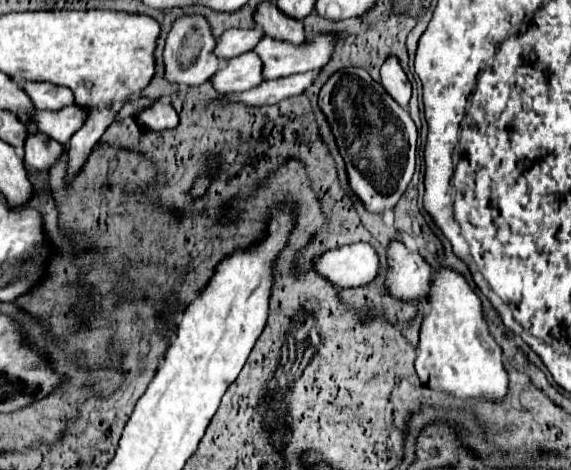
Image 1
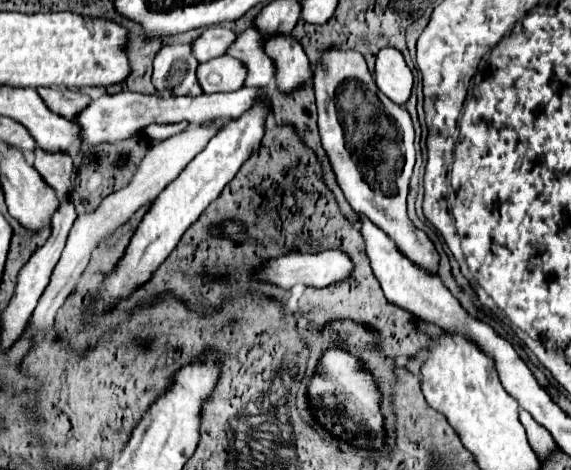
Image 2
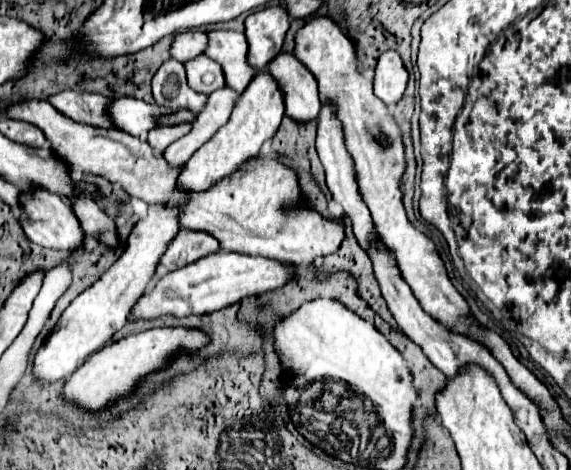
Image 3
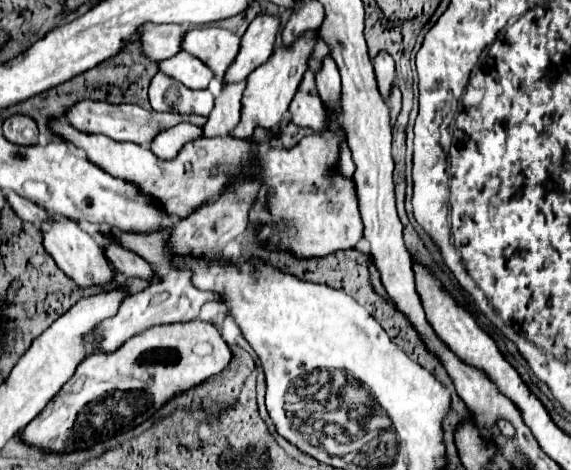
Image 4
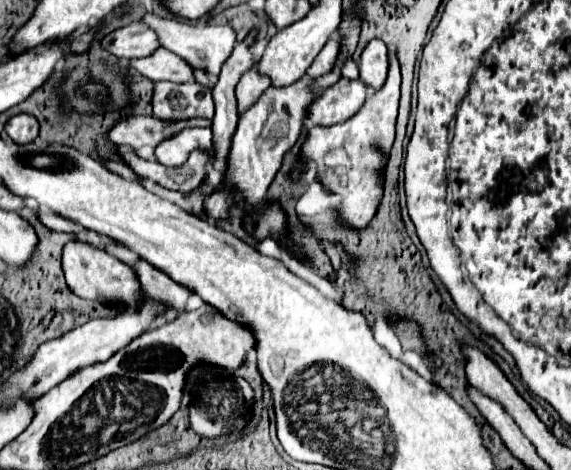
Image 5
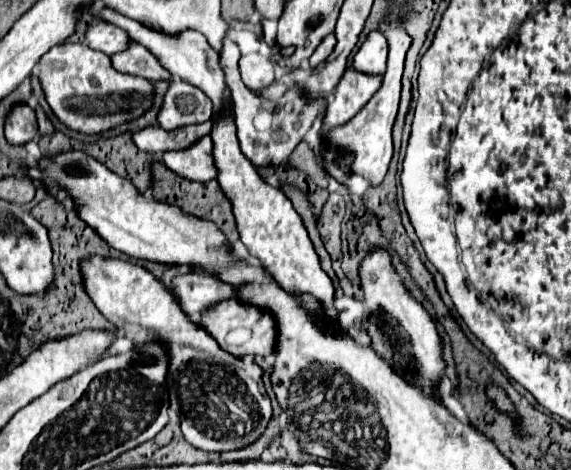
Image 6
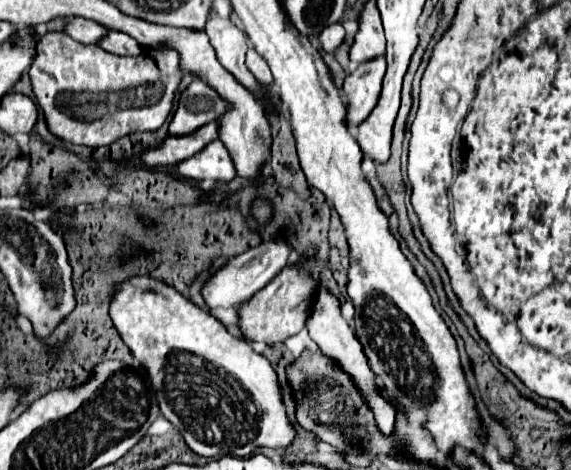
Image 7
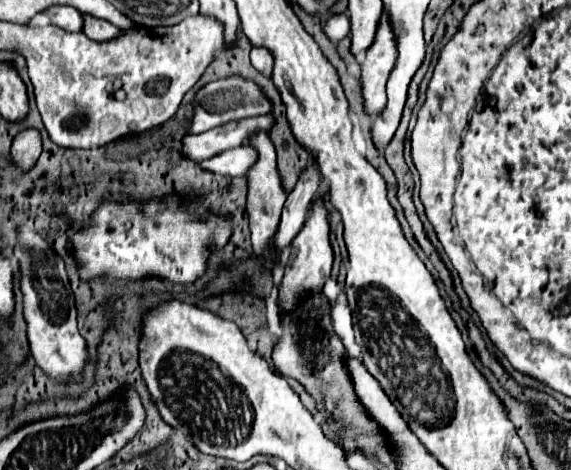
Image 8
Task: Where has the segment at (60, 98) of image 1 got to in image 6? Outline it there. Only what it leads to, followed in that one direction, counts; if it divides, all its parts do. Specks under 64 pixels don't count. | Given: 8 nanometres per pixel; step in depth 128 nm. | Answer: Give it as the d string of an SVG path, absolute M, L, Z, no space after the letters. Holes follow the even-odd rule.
M212 122L190 124L178 130L166 132L160 126L146 126L132 134L132 142L140 152L166 152L166 150L182 150L194 144L198 138L206 136L212 130Z

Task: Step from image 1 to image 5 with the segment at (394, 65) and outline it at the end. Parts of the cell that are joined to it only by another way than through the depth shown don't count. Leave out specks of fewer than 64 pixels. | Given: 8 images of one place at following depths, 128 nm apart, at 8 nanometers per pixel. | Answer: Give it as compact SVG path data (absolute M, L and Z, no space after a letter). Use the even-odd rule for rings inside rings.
M372 40L360 60L360 78L372 90L380 90L388 76L388 48L382 40Z

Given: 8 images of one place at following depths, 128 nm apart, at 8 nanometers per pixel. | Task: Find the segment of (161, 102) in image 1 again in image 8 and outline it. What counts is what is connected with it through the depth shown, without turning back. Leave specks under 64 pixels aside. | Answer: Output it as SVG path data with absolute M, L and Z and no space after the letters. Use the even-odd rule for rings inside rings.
M244 144L238 148L224 150L222 154L216 154L214 158L202 160L198 166L206 172L212 172L212 174L236 178L236 176L244 176L246 170L256 162L256 158L258 158L256 150L250 148L248 144Z

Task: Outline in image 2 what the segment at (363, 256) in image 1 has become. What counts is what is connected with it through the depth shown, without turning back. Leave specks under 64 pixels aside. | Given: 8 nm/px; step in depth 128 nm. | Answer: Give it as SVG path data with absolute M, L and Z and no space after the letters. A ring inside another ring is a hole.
M324 250L324 252L316 252L316 254L292 252L288 256L280 256L276 260L270 260L264 266L264 270L258 274L258 278L264 280L264 282L272 282L272 284L276 284L280 288L292 288L296 284L324 288L324 286L330 286L330 284L348 280L352 276L352 272L354 272L354 262L342 250Z

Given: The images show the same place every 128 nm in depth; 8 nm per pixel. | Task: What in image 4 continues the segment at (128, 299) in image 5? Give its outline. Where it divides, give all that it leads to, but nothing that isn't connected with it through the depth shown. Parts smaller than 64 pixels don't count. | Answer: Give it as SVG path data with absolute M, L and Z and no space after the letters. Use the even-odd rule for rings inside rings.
M50 216L48 228L42 230L44 234L44 250L56 260L56 264L70 276L78 286L90 286L90 284L106 284L114 276L114 266L106 260L100 244L80 228L78 222L70 218L54 218Z

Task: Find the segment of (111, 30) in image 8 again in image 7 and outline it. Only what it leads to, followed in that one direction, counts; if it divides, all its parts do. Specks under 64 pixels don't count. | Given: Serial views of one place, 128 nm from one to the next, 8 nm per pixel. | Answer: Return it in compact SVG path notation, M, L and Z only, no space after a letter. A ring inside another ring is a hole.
M70 18L66 32L82 44L98 44L106 34L108 28L104 28L102 24L94 22L94 20L86 20L86 18ZM114 30L98 46L104 48L106 52L118 54L118 56L136 56L142 52L142 48L138 46L138 42L134 42L134 38L122 34L122 32L114 32Z

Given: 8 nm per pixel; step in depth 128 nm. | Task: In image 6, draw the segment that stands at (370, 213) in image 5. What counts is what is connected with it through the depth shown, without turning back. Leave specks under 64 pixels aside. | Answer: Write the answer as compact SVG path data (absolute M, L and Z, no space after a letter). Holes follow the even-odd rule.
M400 28L388 30L386 38L388 38L390 52L388 52L388 68L382 78L380 90L370 98L370 102L346 126L328 128L322 132L324 148L332 150L336 154L346 154L346 152L352 154L354 160L350 166L350 174L362 176L364 180L368 180L370 186L380 186L380 182L386 176L390 158L392 158L392 126L394 126L394 118L396 118L398 102L400 102L400 78L402 78L402 70L404 70L404 56L412 42L412 38Z

